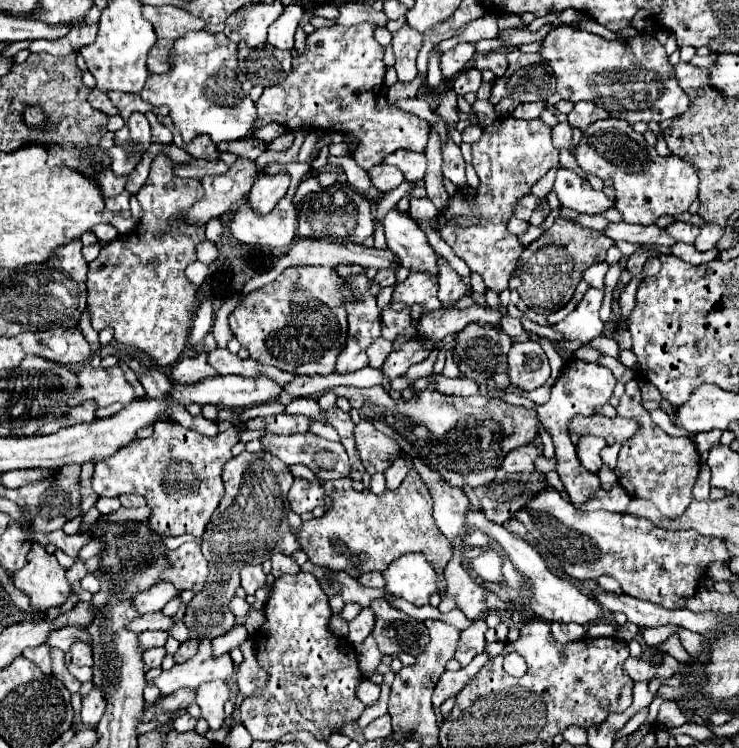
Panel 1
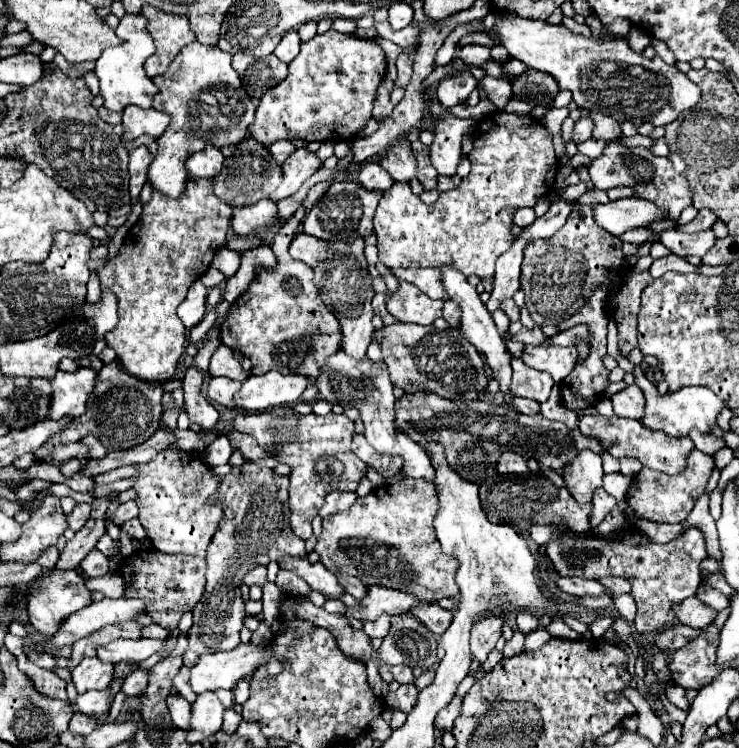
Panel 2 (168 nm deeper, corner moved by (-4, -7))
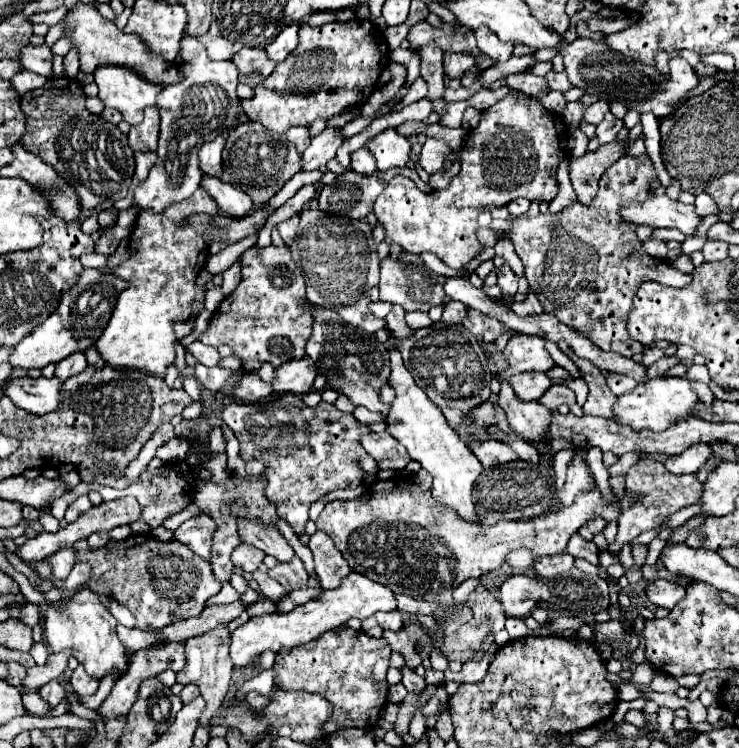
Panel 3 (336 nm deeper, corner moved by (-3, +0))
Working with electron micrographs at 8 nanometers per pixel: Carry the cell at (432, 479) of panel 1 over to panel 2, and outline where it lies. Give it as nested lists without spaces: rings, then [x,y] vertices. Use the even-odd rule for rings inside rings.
[[[343,351],[333,355],[333,361],[325,365],[325,371],[317,379],[317,387],[321,393],[321,399],[325,401],[339,401],[343,407],[357,407],[361,413],[361,419],[365,423],[365,437],[371,447],[375,447],[377,453],[387,453],[387,455],[399,455],[403,459],[403,469],[399,475],[405,479],[429,479],[433,483],[433,465],[429,463],[429,457],[421,447],[411,441],[405,433],[395,429],[395,419],[393,419],[393,383],[389,381],[389,371],[383,365],[371,363],[367,357],[363,361],[355,361],[347,357]]]

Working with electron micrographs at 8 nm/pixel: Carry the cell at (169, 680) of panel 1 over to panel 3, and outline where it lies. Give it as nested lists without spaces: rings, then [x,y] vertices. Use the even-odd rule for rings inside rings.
[[[350,572],[342,584],[334,590],[322,590],[314,600],[296,606],[290,612],[274,612],[274,614],[264,614],[258,618],[252,618],[248,624],[240,626],[238,630],[232,632],[232,664],[236,668],[250,666],[258,660],[258,656],[264,650],[274,650],[278,652],[280,648],[294,648],[300,644],[306,644],[310,640],[316,640],[316,636],[322,636],[328,630],[338,628],[340,624],[348,622],[350,618],[368,618],[380,610],[388,612],[396,608],[396,596],[382,584],[368,580],[366,576],[360,576],[358,572]]]

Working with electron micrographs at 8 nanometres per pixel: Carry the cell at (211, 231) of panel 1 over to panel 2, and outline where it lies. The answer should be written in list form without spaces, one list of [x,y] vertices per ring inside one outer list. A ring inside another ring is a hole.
[[[221,247],[221,249],[217,249],[217,255],[211,265],[217,267],[219,271],[223,271],[225,277],[231,277],[239,269],[239,253],[231,251],[227,247]]]

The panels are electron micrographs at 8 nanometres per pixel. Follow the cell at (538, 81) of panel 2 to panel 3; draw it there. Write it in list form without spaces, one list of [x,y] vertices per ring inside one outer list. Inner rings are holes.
[[[552,70],[552,72],[546,76],[546,80],[548,80],[548,84],[550,84],[550,90],[566,92],[566,90],[574,88],[574,86],[572,86],[572,82],[568,80],[566,72],[554,72],[554,70]]]

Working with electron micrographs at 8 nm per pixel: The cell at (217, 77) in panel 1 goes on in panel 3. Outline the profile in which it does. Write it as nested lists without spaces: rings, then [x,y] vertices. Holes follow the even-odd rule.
[[[184,36],[180,42],[180,56],[176,62],[184,80],[178,84],[164,86],[158,94],[160,110],[160,140],[158,140],[158,162],[150,170],[144,184],[134,190],[134,204],[138,210],[152,210],[156,214],[164,208],[186,200],[198,190],[202,172],[198,170],[200,144],[214,140],[222,130],[232,130],[236,118],[242,112],[240,98],[236,96],[238,70],[232,62],[210,60],[206,48],[192,36]]]

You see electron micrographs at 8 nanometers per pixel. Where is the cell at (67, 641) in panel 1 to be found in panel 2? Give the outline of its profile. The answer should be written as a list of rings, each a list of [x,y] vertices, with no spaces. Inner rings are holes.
[[[115,639],[107,645],[97,647],[97,657],[105,663],[119,663],[119,661],[143,661],[157,653],[163,647],[163,641],[157,639]]]

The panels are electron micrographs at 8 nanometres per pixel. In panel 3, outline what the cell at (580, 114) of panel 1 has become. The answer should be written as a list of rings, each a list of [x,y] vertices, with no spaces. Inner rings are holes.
[[[608,112],[608,116],[604,116],[604,120],[596,126],[596,136],[600,142],[612,142],[612,140],[616,140],[622,126],[624,126],[624,122],[620,118],[616,118],[612,112]]]

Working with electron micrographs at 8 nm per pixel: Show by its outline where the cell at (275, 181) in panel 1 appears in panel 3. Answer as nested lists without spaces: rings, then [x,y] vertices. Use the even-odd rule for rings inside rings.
[[[326,128],[320,134],[316,134],[310,146],[302,152],[304,170],[318,170],[320,166],[328,164],[336,156],[336,150],[344,140],[346,136],[340,128]]]

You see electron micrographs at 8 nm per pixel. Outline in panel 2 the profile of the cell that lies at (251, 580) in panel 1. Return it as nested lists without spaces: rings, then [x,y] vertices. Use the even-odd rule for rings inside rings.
[[[255,567],[255,569],[251,569],[251,571],[245,575],[245,583],[247,583],[249,587],[253,587],[253,585],[263,587],[263,585],[267,583],[267,567]]]

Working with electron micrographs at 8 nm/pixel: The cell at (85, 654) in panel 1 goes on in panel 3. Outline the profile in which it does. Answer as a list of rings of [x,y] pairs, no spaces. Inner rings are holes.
[[[78,666],[78,668],[72,672],[70,684],[72,684],[72,688],[74,688],[74,692],[76,692],[78,696],[94,694],[94,692],[98,690],[98,682],[96,682],[96,678],[88,676],[88,674],[84,672],[84,668],[82,668],[82,666]]]

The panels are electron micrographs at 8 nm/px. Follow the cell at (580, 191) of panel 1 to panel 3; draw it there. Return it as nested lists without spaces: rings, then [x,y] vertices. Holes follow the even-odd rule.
[[[668,196],[648,198],[644,204],[626,200],[622,204],[622,216],[634,224],[648,224],[652,228],[678,228],[682,234],[696,234],[702,218],[696,216],[694,204],[682,204]]]

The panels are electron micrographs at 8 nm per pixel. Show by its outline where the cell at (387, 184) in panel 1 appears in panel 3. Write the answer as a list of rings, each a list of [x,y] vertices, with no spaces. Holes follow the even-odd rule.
[[[360,148],[356,152],[352,152],[352,170],[364,176],[372,176],[376,172],[376,160],[374,156],[368,152],[368,148]]]

